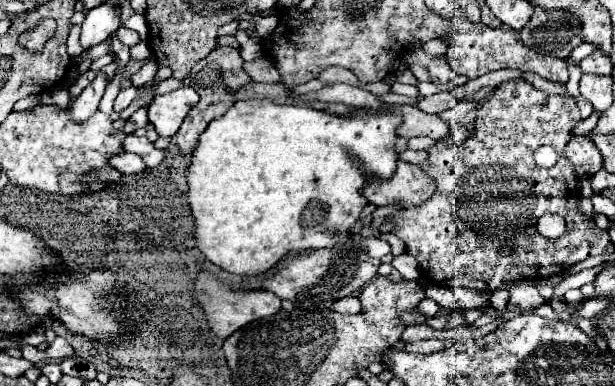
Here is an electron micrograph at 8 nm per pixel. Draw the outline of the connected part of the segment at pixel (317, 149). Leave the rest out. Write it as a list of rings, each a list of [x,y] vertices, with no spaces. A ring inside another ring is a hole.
[[[336,83],[332,87],[326,87],[318,93],[308,93],[308,95],[300,95],[298,97],[300,101],[328,101],[328,103],[344,103],[344,105],[350,105],[354,107],[354,115],[352,117],[336,117],[336,115],[330,115],[326,111],[316,111],[316,109],[310,109],[310,107],[304,107],[304,105],[274,105],[274,103],[268,103],[266,99],[264,101],[240,101],[236,105],[232,105],[220,119],[212,121],[204,135],[200,135],[196,147],[194,147],[194,153],[192,153],[192,159],[190,163],[186,165],[186,181],[188,181],[188,205],[192,209],[192,217],[196,221],[196,231],[194,231],[194,237],[196,237],[196,247],[206,255],[208,261],[212,261],[214,265],[222,267],[224,271],[228,273],[236,273],[236,275],[262,275],[266,271],[270,271],[272,267],[276,267],[280,261],[284,261],[288,255],[298,255],[298,253],[306,253],[310,249],[320,249],[320,247],[330,247],[330,245],[336,245],[336,243],[342,243],[346,241],[348,237],[348,231],[350,227],[356,223],[361,211],[368,204],[368,201],[360,191],[362,187],[366,185],[366,177],[360,173],[360,169],[354,165],[354,161],[362,161],[362,165],[372,171],[376,177],[380,179],[390,179],[392,173],[396,171],[396,161],[398,161],[398,155],[394,153],[394,141],[396,141],[396,127],[400,125],[400,111],[394,109],[394,111],[384,111],[384,103],[378,101],[376,95],[364,91],[364,89],[358,89],[358,87],[350,87],[350,85],[342,85],[342,83]],[[330,231],[338,231],[338,235],[332,235]]]

